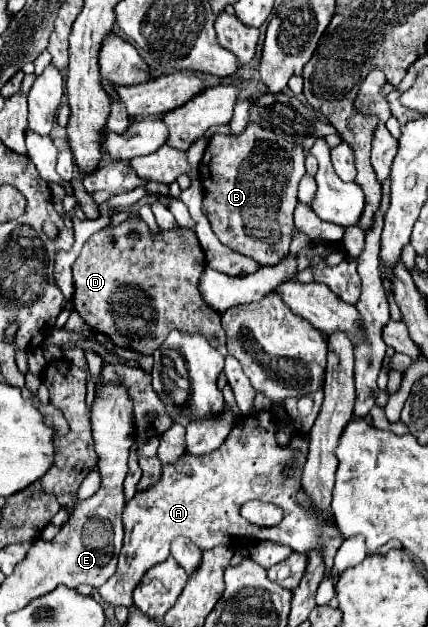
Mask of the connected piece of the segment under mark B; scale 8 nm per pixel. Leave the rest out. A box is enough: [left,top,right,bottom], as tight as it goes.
[199,124,303,266]

